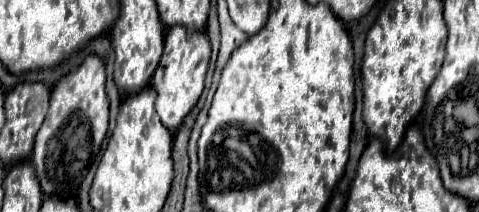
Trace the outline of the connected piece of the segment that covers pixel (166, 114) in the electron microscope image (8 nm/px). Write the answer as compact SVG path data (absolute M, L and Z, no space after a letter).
M183 24L167 28L165 52L153 74L153 88L157 92L157 106L155 106L157 114L171 132L175 132L179 128L183 118L197 104L197 100L203 92L209 58L211 58L211 44L203 30L197 30L193 26L183 26Z

